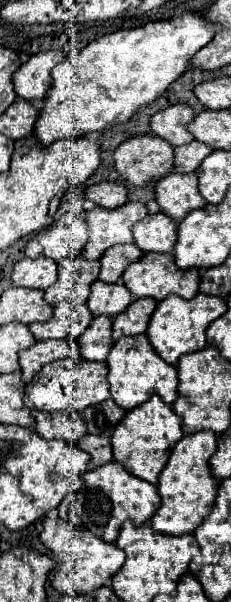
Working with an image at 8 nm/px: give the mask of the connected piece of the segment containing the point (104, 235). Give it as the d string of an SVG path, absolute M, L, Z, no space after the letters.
M128 201L120 209L94 207L88 211L86 221L90 229L88 243L82 249L82 257L88 261L100 259L104 251L118 243L132 243L132 227L148 215L148 209L140 201Z

